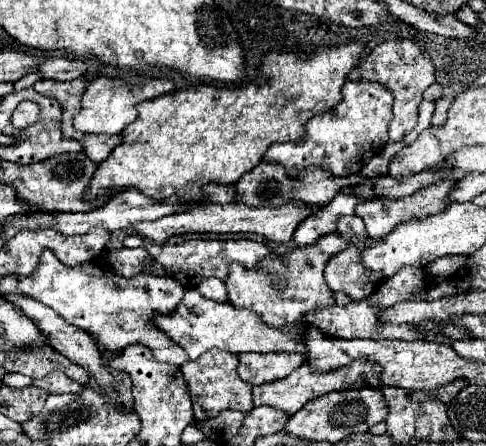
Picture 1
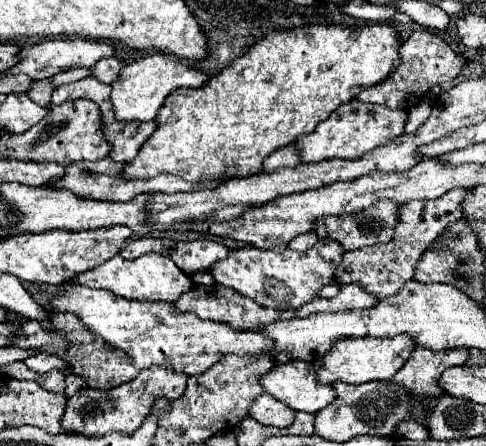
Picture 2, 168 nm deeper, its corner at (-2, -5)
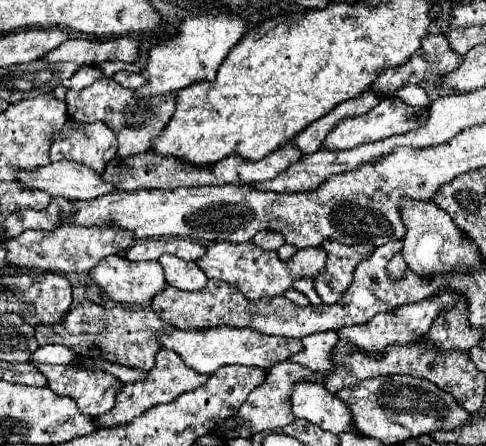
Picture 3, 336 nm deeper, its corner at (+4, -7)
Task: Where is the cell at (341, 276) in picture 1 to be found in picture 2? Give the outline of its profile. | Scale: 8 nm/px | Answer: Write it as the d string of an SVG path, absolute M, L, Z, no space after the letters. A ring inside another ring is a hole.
M452 189L446 195L432 199L432 201L410 201L400 207L400 217L398 217L398 227L394 229L394 237L386 245L372 245L366 249L356 249L356 251L346 251L342 263L336 269L336 281L340 285L360 285L374 297L384 299L388 295L394 295L406 281L412 279L412 273L416 269L418 259L422 257L426 245L436 239L442 229L452 225L454 221L462 219L462 201L470 189Z

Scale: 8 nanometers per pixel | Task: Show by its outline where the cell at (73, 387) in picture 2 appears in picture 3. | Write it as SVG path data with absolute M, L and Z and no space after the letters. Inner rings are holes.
M40 363L40 365L36 365L36 369L40 373L44 373L46 387L50 387L56 395L72 397L78 403L78 409L90 417L100 417L100 415L108 413L114 407L116 393L120 391L120 387L124 387L124 383L120 379L116 379L114 375L102 373L102 371L90 371L80 365L42 365Z

